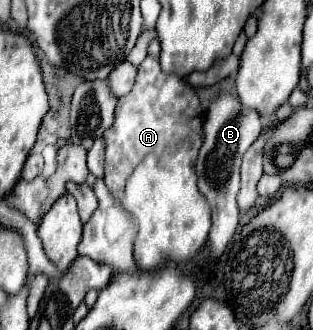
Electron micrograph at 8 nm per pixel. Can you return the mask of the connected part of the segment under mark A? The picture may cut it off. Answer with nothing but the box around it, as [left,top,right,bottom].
[103,55,211,271]

